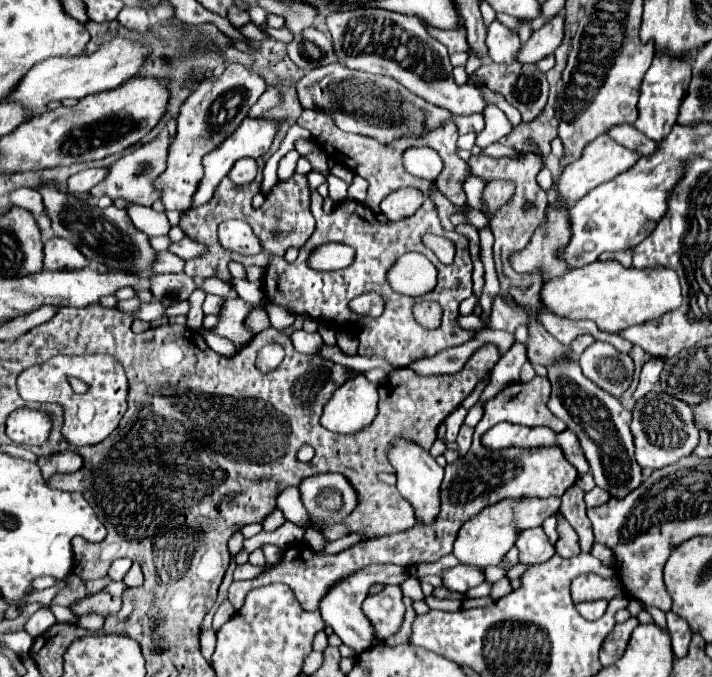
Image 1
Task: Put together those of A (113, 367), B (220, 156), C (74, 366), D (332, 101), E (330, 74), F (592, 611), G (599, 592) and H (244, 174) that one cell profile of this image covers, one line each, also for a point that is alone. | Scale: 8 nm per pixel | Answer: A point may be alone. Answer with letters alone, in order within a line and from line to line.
A C
B
D E
F
G
H

